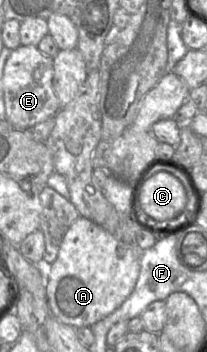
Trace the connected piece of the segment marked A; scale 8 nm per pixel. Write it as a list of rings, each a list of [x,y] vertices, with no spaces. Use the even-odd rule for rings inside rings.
[[[79,216],[65,233],[57,259],[46,267],[46,292],[52,314],[62,323],[81,327],[92,326],[114,312],[136,286],[141,252],[137,246],[126,244],[95,222]]]

